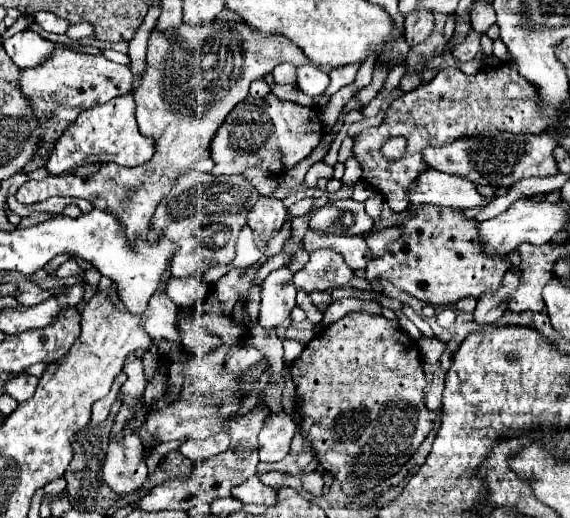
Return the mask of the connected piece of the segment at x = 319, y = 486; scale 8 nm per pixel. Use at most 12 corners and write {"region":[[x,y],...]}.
{"region":[[321,472],[303,474],[301,482],[307,492],[321,496]]}

